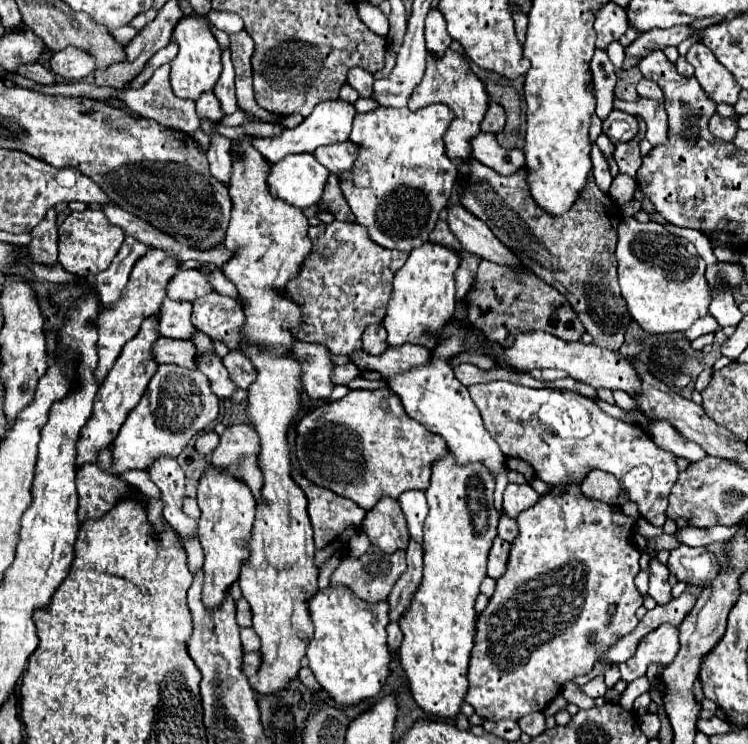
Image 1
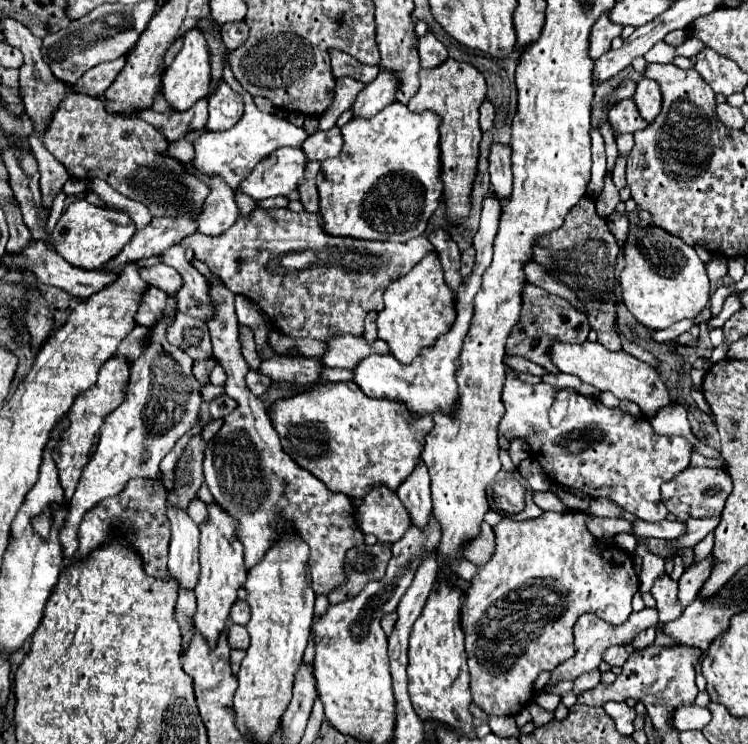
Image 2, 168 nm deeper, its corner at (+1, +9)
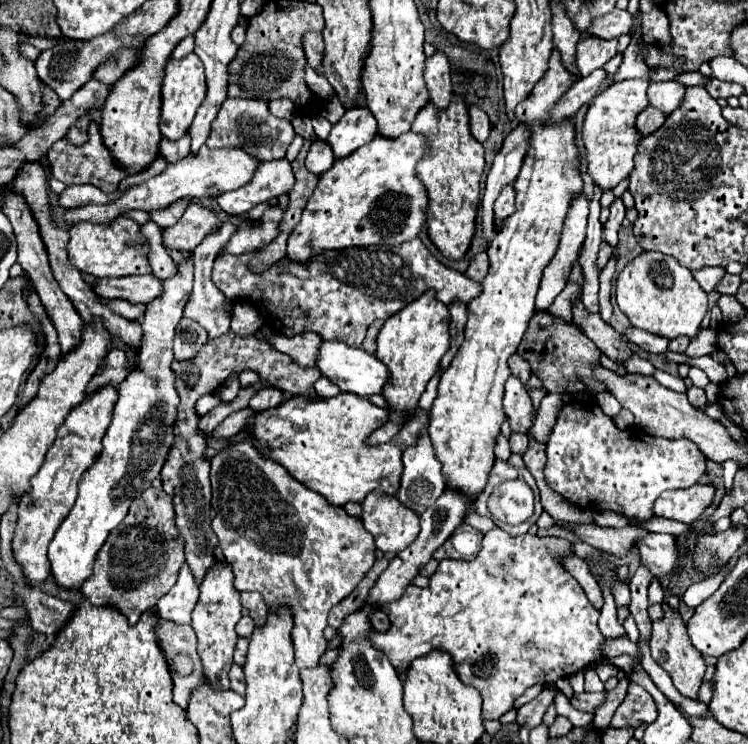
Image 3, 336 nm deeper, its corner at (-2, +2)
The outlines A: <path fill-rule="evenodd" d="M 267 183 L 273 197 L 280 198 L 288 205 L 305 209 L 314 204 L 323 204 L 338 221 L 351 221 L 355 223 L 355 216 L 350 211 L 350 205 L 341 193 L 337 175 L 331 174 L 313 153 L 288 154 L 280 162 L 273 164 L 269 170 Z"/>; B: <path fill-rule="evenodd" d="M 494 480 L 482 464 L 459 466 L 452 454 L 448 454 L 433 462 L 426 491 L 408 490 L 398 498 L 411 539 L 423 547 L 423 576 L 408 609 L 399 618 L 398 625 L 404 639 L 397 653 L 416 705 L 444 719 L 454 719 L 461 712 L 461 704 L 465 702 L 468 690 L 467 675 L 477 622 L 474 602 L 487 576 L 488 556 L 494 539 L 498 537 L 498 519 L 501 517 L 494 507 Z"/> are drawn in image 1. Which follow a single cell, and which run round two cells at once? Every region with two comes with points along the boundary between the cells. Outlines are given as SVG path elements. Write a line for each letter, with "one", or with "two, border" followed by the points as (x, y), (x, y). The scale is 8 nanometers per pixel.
A: two, border (330, 173), (323, 188), (321, 202)
B: two, border (425, 491), (428, 511), (421, 531), (422, 543)

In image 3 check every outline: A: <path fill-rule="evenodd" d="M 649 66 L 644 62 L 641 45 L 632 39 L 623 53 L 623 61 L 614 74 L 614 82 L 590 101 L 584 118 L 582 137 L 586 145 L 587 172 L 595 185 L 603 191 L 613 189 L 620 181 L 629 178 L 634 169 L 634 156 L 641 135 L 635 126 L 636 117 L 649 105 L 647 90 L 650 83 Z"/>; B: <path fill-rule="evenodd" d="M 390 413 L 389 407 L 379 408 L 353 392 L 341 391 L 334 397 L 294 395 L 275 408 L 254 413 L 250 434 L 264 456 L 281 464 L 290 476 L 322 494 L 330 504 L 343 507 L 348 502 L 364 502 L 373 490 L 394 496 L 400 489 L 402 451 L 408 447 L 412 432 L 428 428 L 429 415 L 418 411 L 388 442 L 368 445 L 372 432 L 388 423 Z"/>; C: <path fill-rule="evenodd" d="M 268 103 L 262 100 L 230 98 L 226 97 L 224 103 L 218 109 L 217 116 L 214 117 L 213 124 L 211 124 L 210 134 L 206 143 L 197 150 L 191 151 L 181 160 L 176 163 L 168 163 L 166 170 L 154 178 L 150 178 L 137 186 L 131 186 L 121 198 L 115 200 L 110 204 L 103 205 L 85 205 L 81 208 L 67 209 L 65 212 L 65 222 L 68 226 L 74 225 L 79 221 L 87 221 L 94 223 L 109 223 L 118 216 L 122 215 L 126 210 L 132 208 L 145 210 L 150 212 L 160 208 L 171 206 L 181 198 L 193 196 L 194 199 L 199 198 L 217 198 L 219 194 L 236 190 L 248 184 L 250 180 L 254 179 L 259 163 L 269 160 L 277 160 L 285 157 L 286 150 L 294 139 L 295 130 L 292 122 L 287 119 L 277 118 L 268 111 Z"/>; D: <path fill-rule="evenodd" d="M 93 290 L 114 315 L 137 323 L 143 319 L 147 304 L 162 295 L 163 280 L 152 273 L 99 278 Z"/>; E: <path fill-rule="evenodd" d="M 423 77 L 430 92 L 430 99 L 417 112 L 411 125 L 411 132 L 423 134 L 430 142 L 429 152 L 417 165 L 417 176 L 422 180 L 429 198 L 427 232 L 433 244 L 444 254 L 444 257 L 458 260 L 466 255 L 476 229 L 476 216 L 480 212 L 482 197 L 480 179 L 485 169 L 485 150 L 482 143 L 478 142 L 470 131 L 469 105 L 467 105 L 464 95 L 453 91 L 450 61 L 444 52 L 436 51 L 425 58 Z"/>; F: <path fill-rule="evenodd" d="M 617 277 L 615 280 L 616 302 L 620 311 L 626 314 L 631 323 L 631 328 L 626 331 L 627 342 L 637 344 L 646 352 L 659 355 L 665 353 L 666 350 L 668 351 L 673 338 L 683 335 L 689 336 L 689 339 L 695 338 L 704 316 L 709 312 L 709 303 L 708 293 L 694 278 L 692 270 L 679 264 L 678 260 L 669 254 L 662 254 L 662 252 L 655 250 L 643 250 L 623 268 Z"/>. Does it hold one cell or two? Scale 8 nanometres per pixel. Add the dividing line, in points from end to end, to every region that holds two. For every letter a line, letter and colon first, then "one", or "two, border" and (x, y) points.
A: two, border (614, 81), (625, 78), (641, 78), (649, 82)
B: one
C: two, border (205, 143), (210, 147), (240, 145), (254, 155), (259, 162)
D: two, border (97, 295), (122, 297), (135, 302), (143, 302), (146, 305)
E: two, border (454, 92), (445, 107), (437, 107), (431, 101), (428, 101)
F: two, border (631, 327), (644, 329), (667, 337), (670, 340)

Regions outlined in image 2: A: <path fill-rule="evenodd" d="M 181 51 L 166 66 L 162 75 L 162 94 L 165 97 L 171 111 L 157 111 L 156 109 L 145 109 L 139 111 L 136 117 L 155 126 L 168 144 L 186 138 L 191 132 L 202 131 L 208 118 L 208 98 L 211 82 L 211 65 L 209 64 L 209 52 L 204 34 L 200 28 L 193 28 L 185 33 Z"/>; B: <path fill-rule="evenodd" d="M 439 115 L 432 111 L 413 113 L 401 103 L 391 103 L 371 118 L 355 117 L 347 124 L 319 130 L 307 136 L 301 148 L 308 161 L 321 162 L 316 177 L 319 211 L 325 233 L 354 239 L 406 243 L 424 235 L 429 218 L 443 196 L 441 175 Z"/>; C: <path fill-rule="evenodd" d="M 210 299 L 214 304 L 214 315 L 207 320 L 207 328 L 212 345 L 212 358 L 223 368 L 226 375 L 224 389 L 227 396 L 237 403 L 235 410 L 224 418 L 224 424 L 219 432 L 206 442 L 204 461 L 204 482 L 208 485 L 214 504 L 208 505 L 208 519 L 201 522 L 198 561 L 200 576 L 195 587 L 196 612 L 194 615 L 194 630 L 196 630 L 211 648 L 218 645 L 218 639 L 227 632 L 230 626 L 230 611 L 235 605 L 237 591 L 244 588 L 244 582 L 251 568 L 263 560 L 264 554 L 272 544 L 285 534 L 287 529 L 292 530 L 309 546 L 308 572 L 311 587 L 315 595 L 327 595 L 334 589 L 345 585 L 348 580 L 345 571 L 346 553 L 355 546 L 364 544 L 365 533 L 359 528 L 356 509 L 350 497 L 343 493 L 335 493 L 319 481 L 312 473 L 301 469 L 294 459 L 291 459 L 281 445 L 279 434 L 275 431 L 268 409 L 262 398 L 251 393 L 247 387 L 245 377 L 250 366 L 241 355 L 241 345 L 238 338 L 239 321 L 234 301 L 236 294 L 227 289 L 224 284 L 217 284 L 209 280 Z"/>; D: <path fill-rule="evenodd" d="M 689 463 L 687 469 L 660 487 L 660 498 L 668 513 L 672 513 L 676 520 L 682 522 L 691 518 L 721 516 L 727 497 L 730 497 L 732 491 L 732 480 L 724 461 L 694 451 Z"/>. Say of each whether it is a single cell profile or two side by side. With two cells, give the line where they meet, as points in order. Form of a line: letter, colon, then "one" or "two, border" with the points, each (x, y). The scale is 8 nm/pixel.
A: two, border (206, 98), (199, 99), (186, 110), (171, 110)
B: two, border (340, 128), (342, 139), (340, 151), (336, 156), (326, 158), (321, 162)
C: two, border (214, 504), (218, 503), (237, 522), (234, 534), (242, 546), (243, 565), (248, 571)
D: two, border (690, 466), (705, 465), (725, 470)

